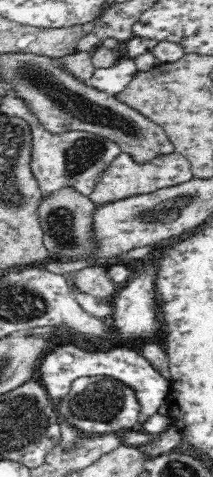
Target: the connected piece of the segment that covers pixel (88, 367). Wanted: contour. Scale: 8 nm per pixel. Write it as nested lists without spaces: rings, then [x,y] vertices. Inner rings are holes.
[[[57,345],[42,356],[36,378],[49,392],[51,400],[60,400],[70,392],[71,384],[83,376],[98,376],[114,378],[126,383],[136,391],[136,399],[140,403],[139,422],[146,422],[148,418],[158,412],[158,408],[166,403],[170,396],[170,380],[156,370],[140,352],[128,346],[113,346],[106,349],[78,348],[75,345]]]

